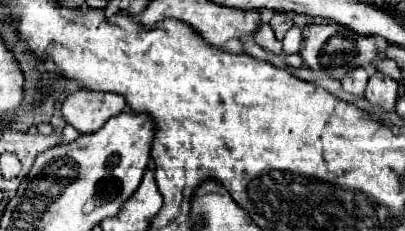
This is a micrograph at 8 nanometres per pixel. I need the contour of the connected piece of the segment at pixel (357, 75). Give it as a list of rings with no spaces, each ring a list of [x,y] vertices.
[[[357,68],[357,70],[351,70],[347,72],[343,78],[341,78],[341,84],[343,84],[343,90],[345,92],[351,92],[355,96],[363,96],[365,94],[365,88],[367,88],[367,70],[365,68]]]

